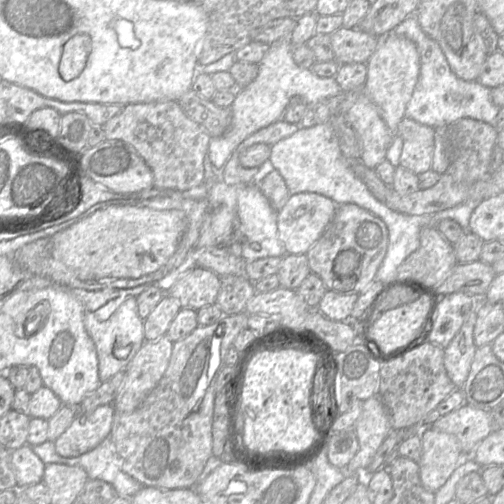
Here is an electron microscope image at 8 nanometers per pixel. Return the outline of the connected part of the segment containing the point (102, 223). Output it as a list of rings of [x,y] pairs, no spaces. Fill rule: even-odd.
[[[111,205],[94,212],[51,237],[51,255],[74,270],[100,278],[139,278],[163,267],[175,253],[185,232],[186,217],[181,210],[158,210],[144,206]]]

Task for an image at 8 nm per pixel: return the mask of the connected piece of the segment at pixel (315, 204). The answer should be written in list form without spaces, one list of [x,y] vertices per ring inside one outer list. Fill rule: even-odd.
[[[303,192],[290,194],[283,208],[278,211],[277,228],[279,238],[287,253],[306,255],[320,239],[332,221],[338,205],[330,198],[317,193]]]

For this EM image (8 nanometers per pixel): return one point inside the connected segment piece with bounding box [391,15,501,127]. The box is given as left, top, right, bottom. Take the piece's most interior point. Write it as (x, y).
(440, 98)

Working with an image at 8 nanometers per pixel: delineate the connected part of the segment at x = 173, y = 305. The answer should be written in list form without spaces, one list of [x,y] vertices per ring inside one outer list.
[[[165,294],[143,321],[144,342],[155,341],[164,336],[180,309],[179,302]]]

